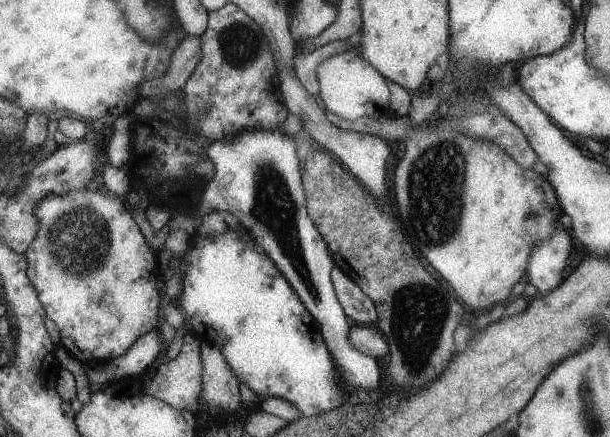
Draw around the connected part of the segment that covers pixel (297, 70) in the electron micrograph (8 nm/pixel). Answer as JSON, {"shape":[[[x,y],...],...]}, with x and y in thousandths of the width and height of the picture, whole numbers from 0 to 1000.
{"shape":[[[562,89],[546,92],[533,103],[515,112],[503,126],[480,128],[480,167],[484,167],[490,190],[508,213],[518,220],[525,211],[523,178],[520,176],[518,153],[536,130],[559,121],[572,110],[569,96]]]}

